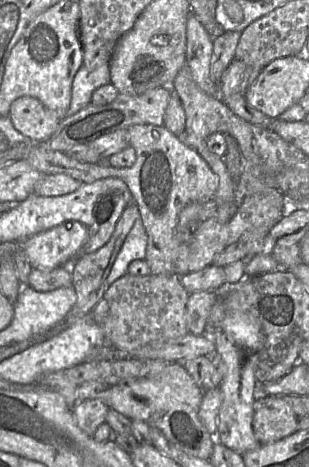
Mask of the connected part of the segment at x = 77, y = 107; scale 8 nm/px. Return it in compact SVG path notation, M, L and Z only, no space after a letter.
M109 63L95 69L81 67L73 79L71 103L62 118L71 116L90 105L93 92L107 84L110 84Z

